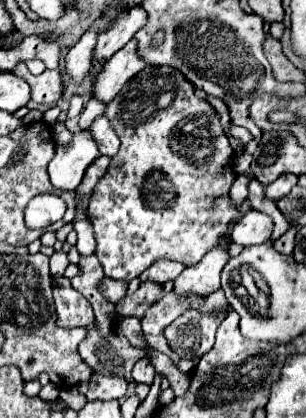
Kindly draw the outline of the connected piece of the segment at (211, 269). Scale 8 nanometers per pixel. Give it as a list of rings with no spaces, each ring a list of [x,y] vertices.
[[[225,239],[225,243],[211,249],[197,265],[185,267],[183,273],[175,279],[175,291],[207,295],[207,293],[213,293],[215,289],[219,289],[223,265],[231,259],[229,245],[231,245],[231,239]]]

